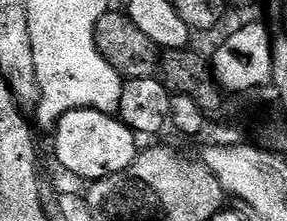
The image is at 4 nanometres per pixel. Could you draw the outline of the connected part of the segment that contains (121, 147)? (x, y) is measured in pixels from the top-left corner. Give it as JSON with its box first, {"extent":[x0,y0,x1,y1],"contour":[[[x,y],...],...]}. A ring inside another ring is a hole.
{"extent":[53,110,138,184],"contour":[[[68,110],[56,121],[53,154],[67,173],[74,174],[77,178],[86,178],[86,183],[92,184],[100,178],[115,176],[115,172],[123,172],[123,168],[131,165],[138,156],[138,135],[120,117],[98,110]]]}

